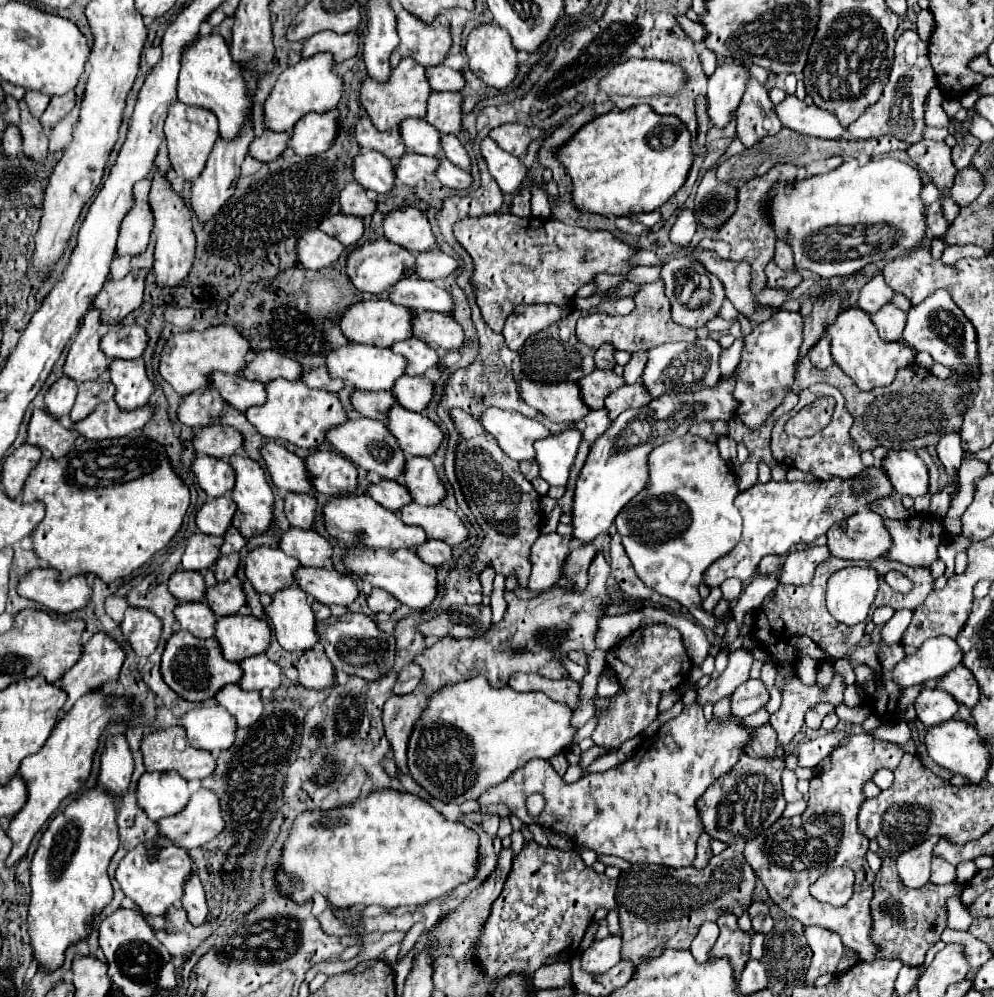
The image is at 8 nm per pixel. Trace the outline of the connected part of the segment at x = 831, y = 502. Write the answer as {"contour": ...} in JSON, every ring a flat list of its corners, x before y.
{"contour":[[873,466,873,468,865,468,863,474,859,474,857,478,851,478,851,480,839,480,839,478,833,478,829,482,767,482,767,484,755,484,751,486,749,490,741,492,737,498,735,498,735,506,739,508,741,516,743,516,743,536,739,540,739,544,723,558,719,558,715,564,711,564,711,568,707,568,705,576,703,576,703,582,709,586,709,588,717,588,721,586,721,582,725,578,739,578,739,580,749,580,753,578,753,574,757,572,757,566,759,566,759,560,765,556,765,554,777,554,777,556,785,556,795,544,799,542,811,542,813,538,825,534,833,524,839,524,843,520,847,520,849,516,853,516,857,512,859,506,865,506,865,504,871,504,873,500,877,498,883,498,883,496,889,496,893,492,891,488,891,482,887,480,885,472,879,468,879,466]]}

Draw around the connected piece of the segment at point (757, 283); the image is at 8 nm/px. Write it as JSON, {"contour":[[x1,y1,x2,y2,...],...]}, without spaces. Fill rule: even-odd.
{"contour":[[777,164,767,174,757,176,753,180,747,180,747,184,743,184,739,188,737,212,719,230,719,238,731,244,731,260,749,262,749,266,751,266,751,292,755,292,755,294,765,288,765,280,767,280,765,278,765,266,775,256,775,232,773,232,773,228,767,220,767,212,765,212,767,190,771,188,773,182,777,182,777,180,795,180,795,176,797,176,797,166]]}

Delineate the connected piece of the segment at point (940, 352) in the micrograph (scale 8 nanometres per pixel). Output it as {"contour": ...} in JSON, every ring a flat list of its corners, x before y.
{"contour":[[937,290,927,300,915,304,907,312,907,326,903,330,903,342,911,350,925,350,933,356,935,362,947,364,949,368,957,370,963,366,975,366,977,360,977,336,975,328,961,312,961,308,953,302,953,298,945,290]]}

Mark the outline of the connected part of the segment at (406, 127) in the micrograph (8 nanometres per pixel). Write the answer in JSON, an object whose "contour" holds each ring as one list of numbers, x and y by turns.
{"contour":[[403,120,399,124,401,140,405,144,405,152,415,152,415,154,425,154,425,156,435,156,441,152,439,148,439,138,441,134,431,128,425,120]]}

